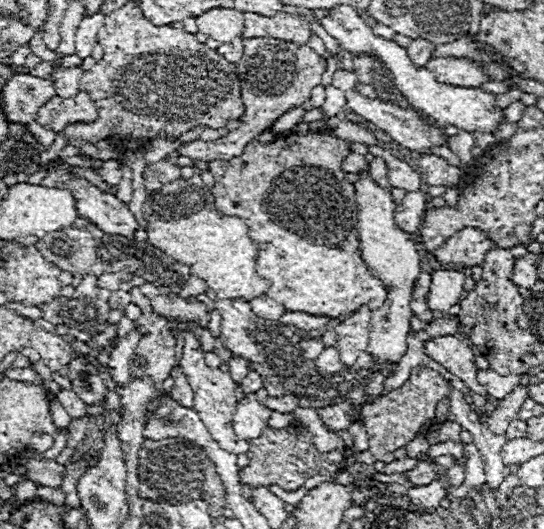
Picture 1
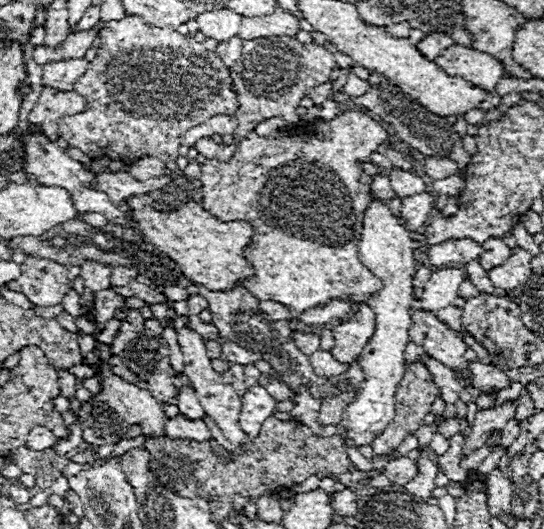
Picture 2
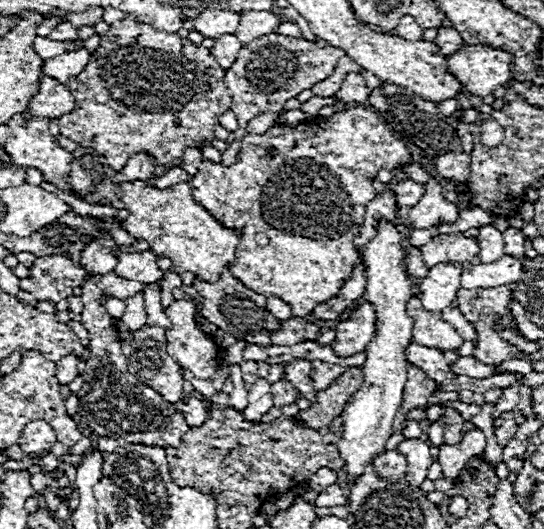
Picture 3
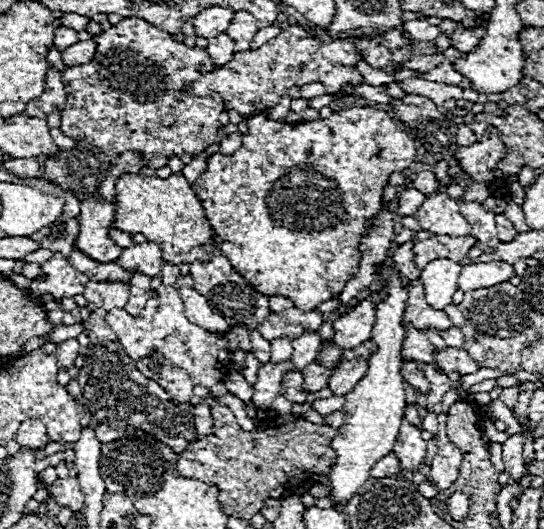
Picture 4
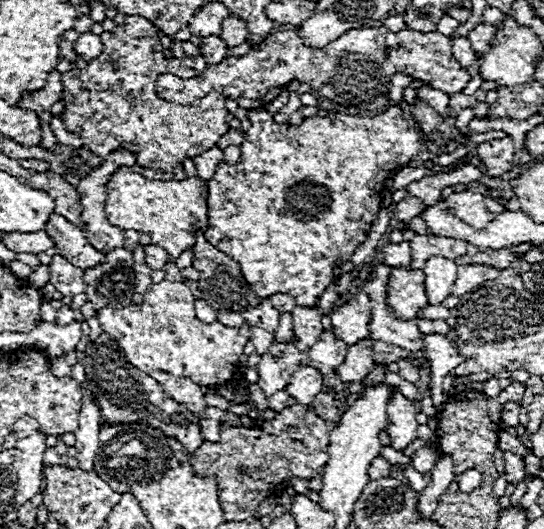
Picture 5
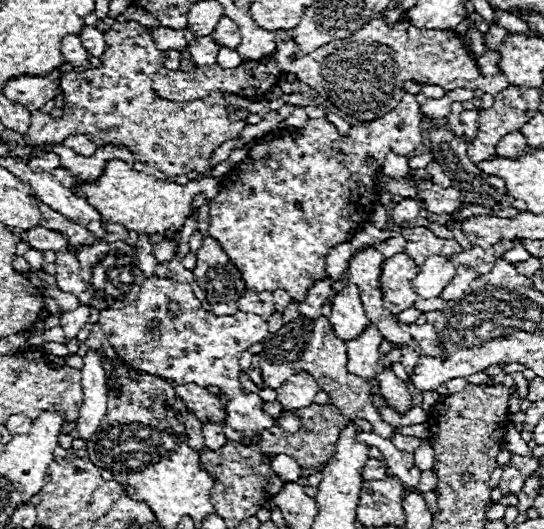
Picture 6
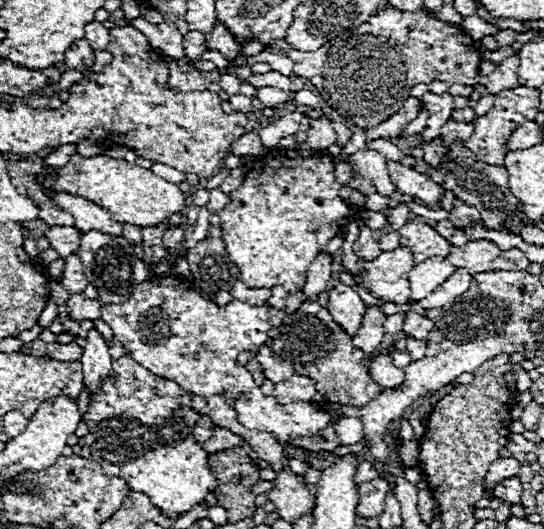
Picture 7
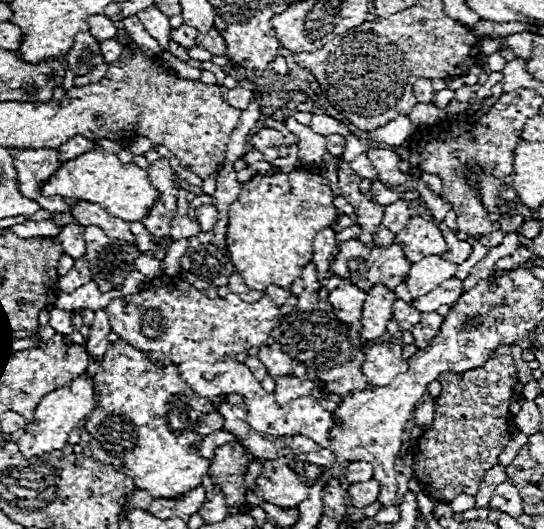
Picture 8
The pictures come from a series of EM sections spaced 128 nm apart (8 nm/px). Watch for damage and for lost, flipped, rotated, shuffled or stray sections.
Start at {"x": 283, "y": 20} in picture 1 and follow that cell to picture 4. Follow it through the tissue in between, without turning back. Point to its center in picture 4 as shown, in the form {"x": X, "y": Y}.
{"x": 245, "y": 26}

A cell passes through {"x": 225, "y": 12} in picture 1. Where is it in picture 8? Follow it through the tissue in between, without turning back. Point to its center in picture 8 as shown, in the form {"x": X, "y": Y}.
{"x": 198, "y": 13}

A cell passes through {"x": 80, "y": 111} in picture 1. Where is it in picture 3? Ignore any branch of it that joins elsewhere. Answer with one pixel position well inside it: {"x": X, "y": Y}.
{"x": 54, "y": 99}

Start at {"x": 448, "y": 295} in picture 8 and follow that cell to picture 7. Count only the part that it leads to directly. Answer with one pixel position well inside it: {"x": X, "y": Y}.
{"x": 462, "y": 280}

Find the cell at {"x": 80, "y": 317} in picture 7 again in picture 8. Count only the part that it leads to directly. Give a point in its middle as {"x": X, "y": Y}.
{"x": 88, "y": 297}

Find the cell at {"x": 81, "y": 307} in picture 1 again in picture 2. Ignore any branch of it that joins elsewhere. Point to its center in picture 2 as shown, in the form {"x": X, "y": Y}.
{"x": 97, "y": 278}

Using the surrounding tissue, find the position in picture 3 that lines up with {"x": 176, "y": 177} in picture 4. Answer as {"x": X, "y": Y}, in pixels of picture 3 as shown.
{"x": 176, "y": 177}

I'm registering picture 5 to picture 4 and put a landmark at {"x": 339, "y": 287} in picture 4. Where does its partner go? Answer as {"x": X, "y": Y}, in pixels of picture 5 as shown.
{"x": 339, "y": 287}

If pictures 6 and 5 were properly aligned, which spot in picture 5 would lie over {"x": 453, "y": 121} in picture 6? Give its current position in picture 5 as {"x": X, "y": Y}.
{"x": 453, "y": 121}

